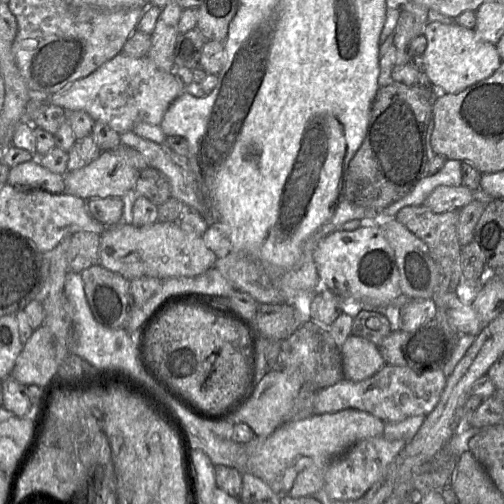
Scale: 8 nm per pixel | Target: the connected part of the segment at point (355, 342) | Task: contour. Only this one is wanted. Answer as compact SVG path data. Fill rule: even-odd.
M350 335L340 347L344 379L362 381L377 373L385 360L370 341Z

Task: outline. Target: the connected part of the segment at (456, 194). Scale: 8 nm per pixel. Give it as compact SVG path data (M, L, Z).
M442 185L435 188L422 205L431 209L433 212L442 213L460 210L474 199L480 200L487 205L491 202L491 198L480 189L470 190L465 186Z

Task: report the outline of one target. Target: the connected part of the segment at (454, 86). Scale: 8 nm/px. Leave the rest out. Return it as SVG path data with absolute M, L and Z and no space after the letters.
M427 22L424 28L427 46L422 55L425 76L441 93L456 94L490 77L502 62L496 45L482 41L474 29L456 23Z

